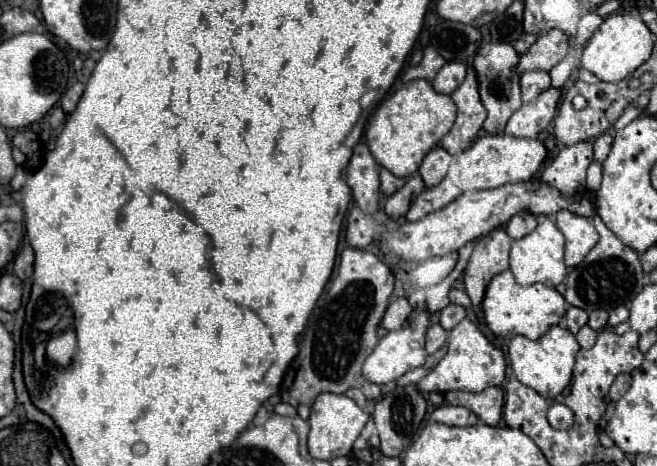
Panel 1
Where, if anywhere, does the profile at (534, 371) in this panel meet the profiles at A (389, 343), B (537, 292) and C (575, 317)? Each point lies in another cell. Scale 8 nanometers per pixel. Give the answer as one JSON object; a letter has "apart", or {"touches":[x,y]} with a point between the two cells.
{"A":"apart","B":{"touches":[539,336]},"C":{"touches":[568,329]}}

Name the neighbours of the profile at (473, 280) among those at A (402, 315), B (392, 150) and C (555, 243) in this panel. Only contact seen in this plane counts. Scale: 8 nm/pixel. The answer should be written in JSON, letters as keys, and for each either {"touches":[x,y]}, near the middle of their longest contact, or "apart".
{"A":"apart","B":"apart","C":{"touches":[509,254]}}

